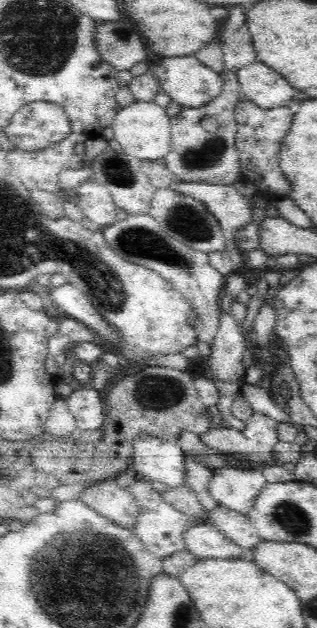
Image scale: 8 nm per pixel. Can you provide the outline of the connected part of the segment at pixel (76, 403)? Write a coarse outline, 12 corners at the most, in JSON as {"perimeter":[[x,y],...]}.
{"perimeter":[[76,390],[65,401],[83,430],[103,429],[98,390]]}

